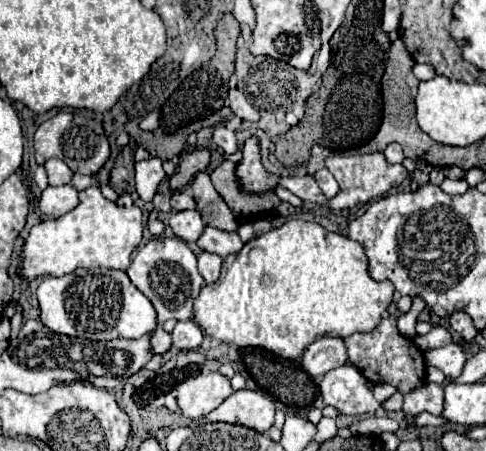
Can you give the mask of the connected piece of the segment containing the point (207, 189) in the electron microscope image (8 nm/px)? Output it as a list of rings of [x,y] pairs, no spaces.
[[[197,173],[191,187],[193,187],[193,199],[197,203],[197,211],[201,213],[205,225],[211,225],[223,231],[237,231],[239,225],[231,209],[227,207],[223,197],[215,191],[207,173]]]

